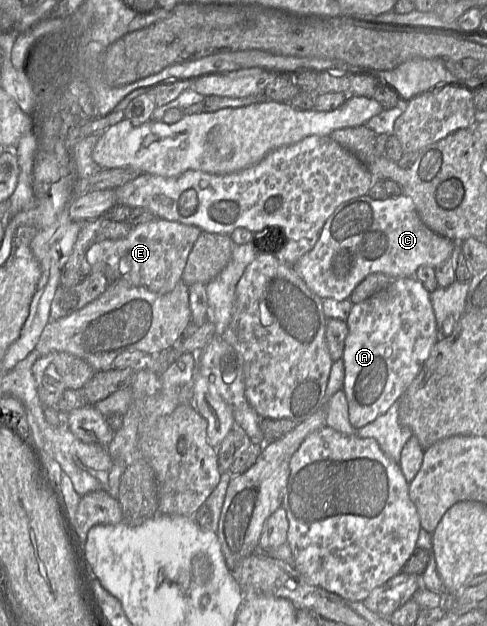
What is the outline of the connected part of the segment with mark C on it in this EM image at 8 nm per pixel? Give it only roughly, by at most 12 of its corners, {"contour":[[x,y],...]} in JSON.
{"contour":[[406,195],[341,203],[293,266],[322,299],[414,277],[458,242]]}

